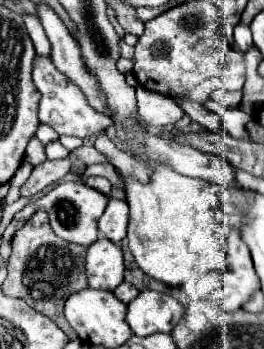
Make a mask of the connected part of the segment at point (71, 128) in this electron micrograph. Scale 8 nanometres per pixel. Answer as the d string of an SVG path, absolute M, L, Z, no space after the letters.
M36 56L32 76L34 76L34 84L36 84L38 92L42 94L40 112L38 112L40 122L54 128L60 136L86 138L86 136L104 132L112 124L112 120L108 120L108 116L100 116L98 112L92 112L92 108L88 108L88 102L84 100L84 96L80 96L80 90L74 84L68 84L68 80L64 80L64 76L60 76L60 72L56 72L56 68L52 68L50 58Z

